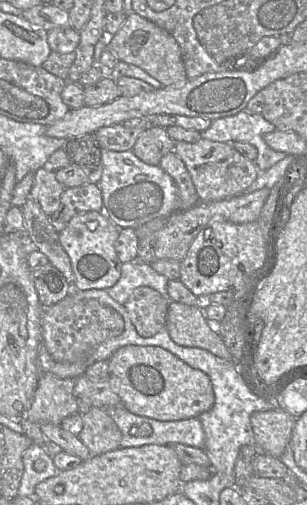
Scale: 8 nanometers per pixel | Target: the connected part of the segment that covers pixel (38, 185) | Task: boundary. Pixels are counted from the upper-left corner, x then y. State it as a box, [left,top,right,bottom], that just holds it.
[29,167,64,217]

